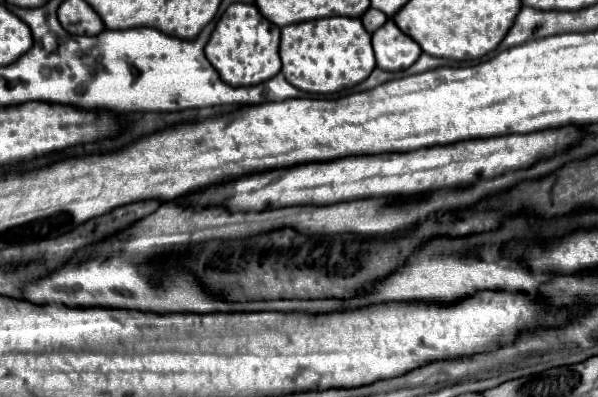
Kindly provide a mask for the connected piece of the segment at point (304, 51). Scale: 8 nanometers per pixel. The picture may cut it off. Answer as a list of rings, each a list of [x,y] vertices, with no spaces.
[[[331,16],[285,26],[281,30],[281,72],[303,92],[333,94],[363,82],[375,68],[371,36],[359,18]]]

